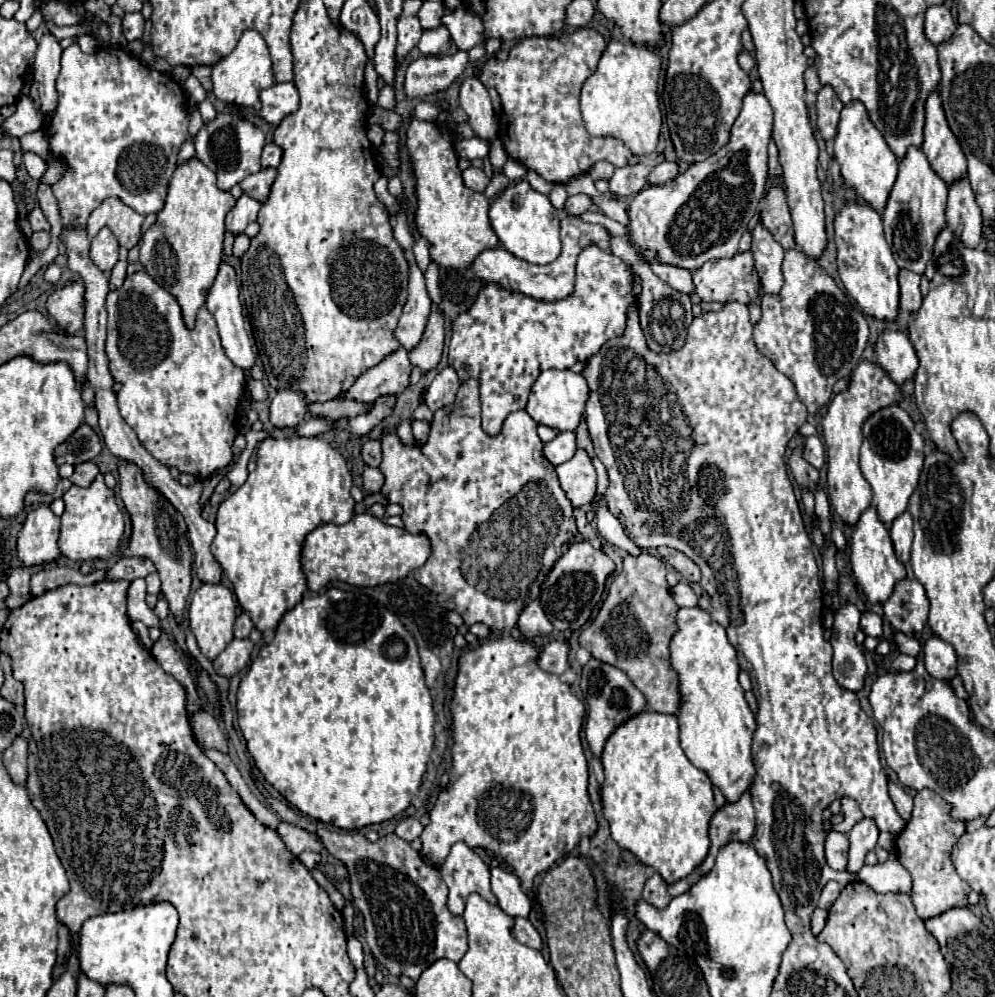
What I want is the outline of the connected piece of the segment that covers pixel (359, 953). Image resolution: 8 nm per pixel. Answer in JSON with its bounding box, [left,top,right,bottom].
[347,938,363,968]

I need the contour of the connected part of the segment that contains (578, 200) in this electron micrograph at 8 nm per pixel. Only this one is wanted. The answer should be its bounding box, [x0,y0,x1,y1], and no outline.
[565,194,593,216]

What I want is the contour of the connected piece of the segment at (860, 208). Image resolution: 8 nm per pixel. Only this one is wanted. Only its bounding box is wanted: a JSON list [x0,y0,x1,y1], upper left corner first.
[833,202,899,320]

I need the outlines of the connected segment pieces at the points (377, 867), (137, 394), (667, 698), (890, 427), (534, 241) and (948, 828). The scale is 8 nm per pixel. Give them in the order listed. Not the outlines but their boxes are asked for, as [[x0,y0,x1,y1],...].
[[317,828,467,980],[107,272,245,480],[579,554,679,714],[861,406,923,524],[489,180,561,264],[895,790,971,920]]

